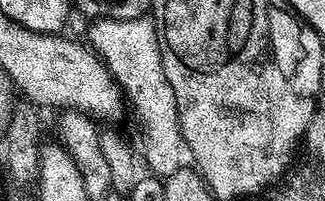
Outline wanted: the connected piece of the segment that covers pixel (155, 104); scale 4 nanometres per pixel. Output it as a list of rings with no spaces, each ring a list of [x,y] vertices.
[[[149,18],[138,20],[93,19],[88,28],[87,43],[104,61],[127,101],[136,106],[140,120],[148,131],[148,148],[142,154],[145,165],[157,177],[174,174],[174,170],[193,167],[192,151],[180,132],[180,115],[174,102],[174,90],[166,82],[166,70],[162,70],[162,54],[157,21]]]

